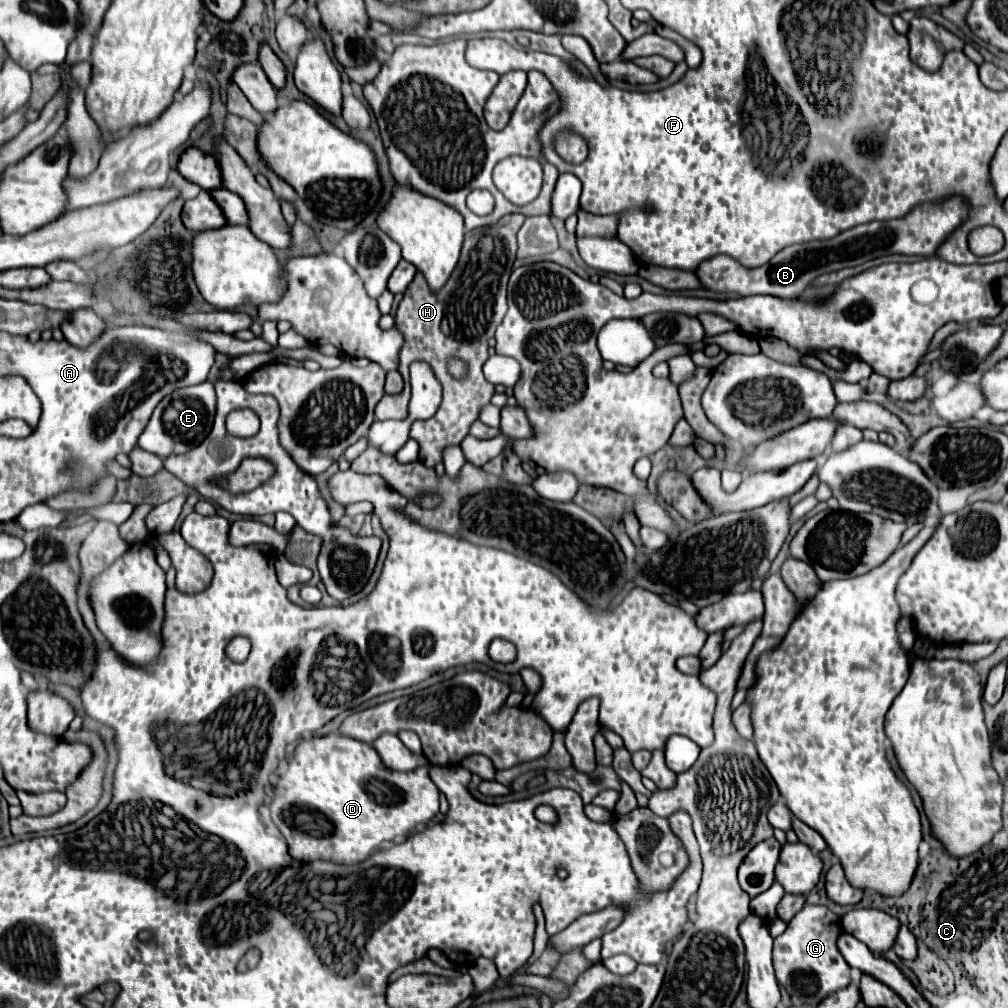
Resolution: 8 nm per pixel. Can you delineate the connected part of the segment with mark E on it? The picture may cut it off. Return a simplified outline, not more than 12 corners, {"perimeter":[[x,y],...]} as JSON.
{"perimeter":[[213,382],[157,404],[139,448],[189,452],[211,432]]}

